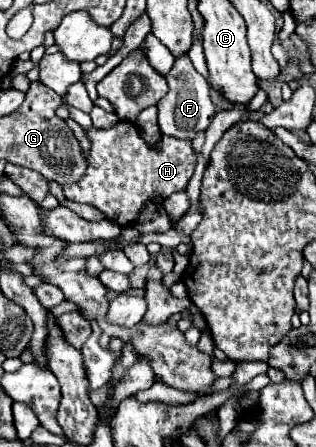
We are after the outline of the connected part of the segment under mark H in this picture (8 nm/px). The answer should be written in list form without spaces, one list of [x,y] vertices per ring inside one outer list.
[[[122,120],[108,130],[92,126],[84,130],[84,134],[90,140],[90,150],[82,152],[88,168],[78,182],[62,184],[60,188],[68,200],[90,204],[120,226],[136,224],[140,212],[146,210],[150,202],[182,192],[194,174],[196,152],[190,140],[162,136],[158,146],[148,146],[136,124]]]

